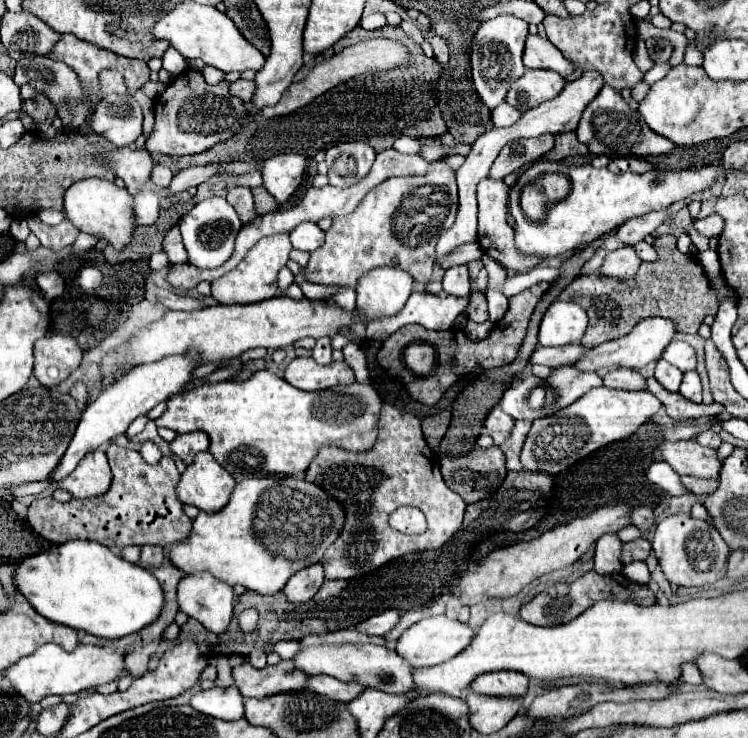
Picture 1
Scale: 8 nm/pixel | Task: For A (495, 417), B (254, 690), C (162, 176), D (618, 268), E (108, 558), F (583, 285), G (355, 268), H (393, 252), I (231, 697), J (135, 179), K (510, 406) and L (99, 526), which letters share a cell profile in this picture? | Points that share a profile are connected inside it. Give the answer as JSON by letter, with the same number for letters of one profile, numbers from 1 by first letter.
{"A":1,"B":2,"C":3,"D":4,"E":5,"F":6,"G":7,"H":7,"I":8,"J":9,"K":10,"L":11}

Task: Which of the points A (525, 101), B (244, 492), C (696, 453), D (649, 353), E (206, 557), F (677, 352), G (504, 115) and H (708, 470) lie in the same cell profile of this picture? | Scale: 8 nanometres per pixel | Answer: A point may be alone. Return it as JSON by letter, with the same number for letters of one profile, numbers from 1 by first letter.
{"A":1,"B":2,"C":3,"D":4,"E":2,"F":5,"G":6,"H":3}

